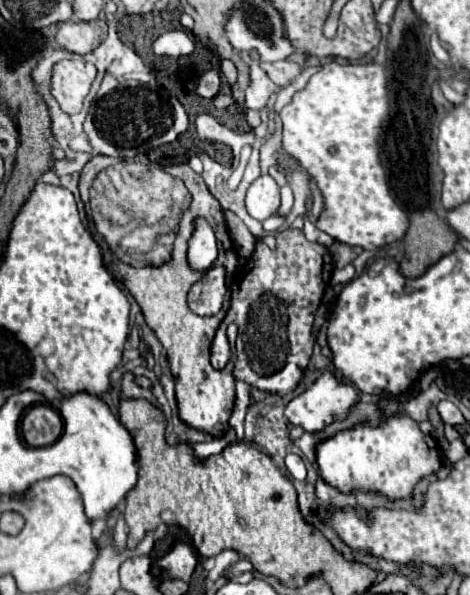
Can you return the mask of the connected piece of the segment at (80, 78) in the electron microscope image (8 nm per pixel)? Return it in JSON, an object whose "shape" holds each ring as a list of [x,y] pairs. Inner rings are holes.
{"shape":[[[60,61],[52,67],[50,93],[66,115],[76,115],[88,95],[97,75],[96,67],[88,61]]]}

